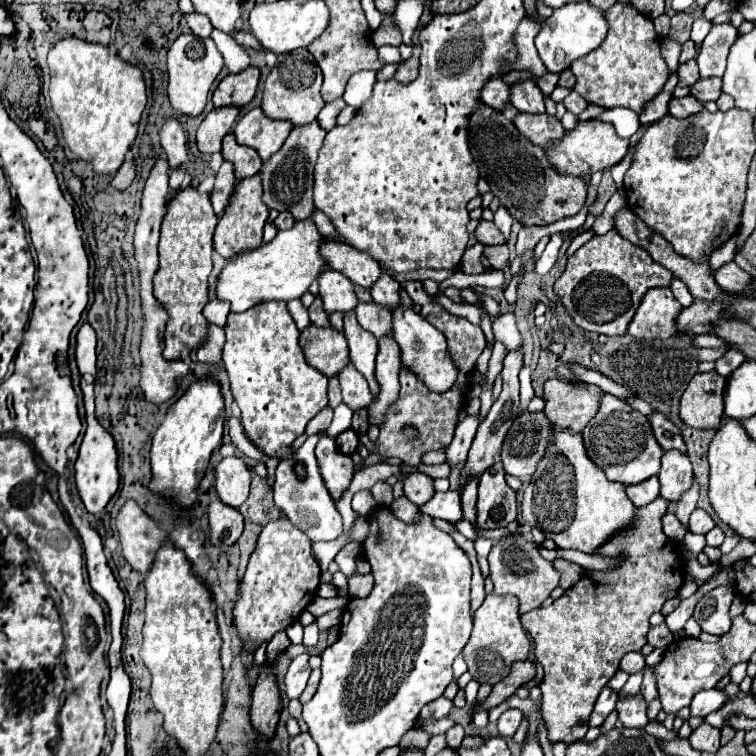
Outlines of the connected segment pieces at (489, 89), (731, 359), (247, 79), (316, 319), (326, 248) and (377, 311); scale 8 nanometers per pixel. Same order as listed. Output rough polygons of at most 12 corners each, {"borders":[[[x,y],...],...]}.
{"borders":[[[488,78],[480,96],[484,104],[502,110],[508,84]],[[732,348],[714,362],[720,376],[728,378],[746,360]],[[260,70],[228,74],[214,90],[214,106],[248,104]],[[314,298],[308,308],[309,318],[316,326],[330,326],[321,298]],[[324,238],[320,254],[332,270],[370,288],[376,260],[346,242]],[[358,302],[360,326],[376,338],[392,332],[386,306]]]}

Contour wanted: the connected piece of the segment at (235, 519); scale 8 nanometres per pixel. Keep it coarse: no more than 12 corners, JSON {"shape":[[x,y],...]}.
{"shape":[[210,502],[210,542],[232,546],[244,530],[242,514]]}

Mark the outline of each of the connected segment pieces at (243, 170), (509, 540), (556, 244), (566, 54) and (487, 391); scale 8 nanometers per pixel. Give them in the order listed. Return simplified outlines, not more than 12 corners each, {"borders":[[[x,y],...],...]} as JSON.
{"borders":[[[232,132],[222,140],[224,160],[238,180],[260,172],[256,150],[238,144]],[[520,534],[488,556],[496,594],[514,594],[520,614],[558,586],[558,572]],[[552,234],[550,244],[536,262],[536,274],[544,274],[556,264],[562,238]],[[588,2],[544,20],[536,48],[550,72],[598,48],[608,24]],[[492,388],[480,395],[480,420],[486,418],[492,404]]]}

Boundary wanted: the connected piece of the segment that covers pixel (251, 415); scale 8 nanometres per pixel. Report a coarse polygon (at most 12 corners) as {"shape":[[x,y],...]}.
{"shape":[[286,302],[230,312],[224,366],[268,456],[328,404]]}

